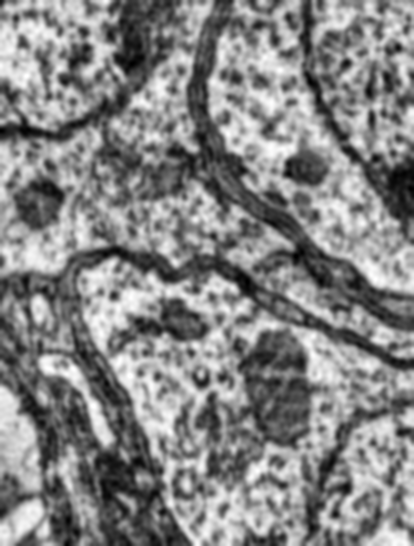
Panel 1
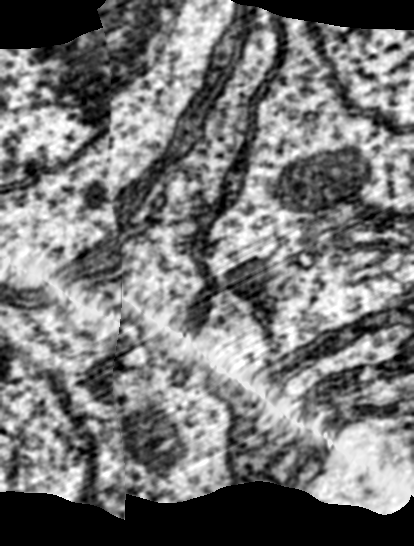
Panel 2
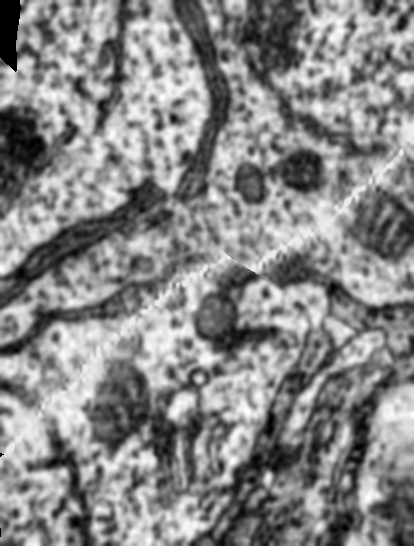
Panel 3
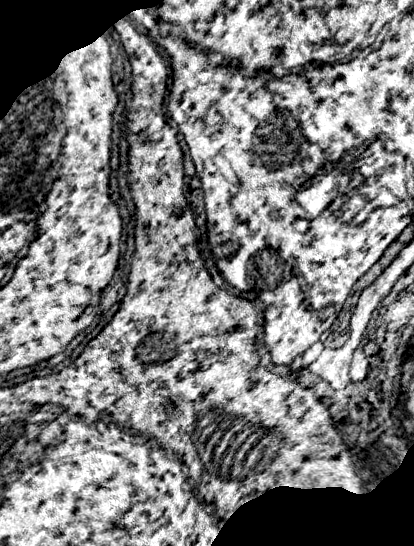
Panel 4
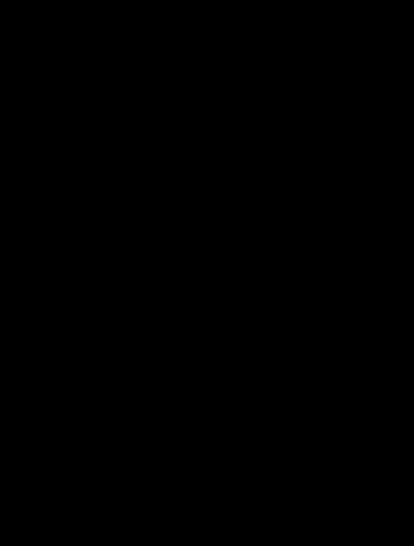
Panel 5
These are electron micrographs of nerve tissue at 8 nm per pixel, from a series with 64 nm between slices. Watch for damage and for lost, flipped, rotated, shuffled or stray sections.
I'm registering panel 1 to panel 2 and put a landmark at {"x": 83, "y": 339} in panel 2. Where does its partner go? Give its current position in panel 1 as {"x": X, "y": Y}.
{"x": 156, "y": 143}

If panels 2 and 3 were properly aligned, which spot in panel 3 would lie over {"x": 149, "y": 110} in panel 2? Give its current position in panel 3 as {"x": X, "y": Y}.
{"x": 56, "y": 207}

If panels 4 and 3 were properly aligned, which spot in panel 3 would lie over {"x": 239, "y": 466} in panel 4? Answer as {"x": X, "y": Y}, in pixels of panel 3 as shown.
{"x": 391, "y": 218}

